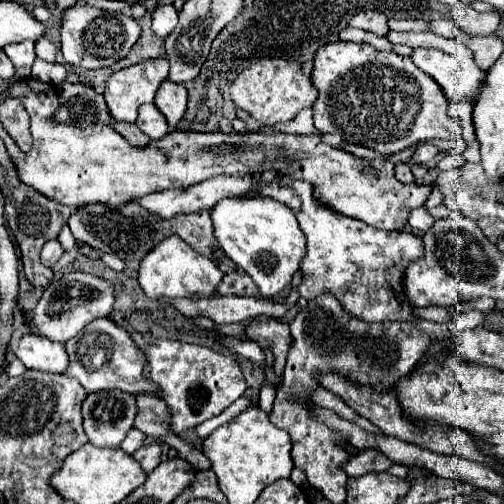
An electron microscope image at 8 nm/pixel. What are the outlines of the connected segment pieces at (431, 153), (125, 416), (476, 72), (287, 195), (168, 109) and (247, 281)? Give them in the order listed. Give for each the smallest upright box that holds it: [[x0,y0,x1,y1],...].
[[416,144,438,164],[84,390,136,448],[410,48,486,106],[260,178,424,322],[154,80,188,128],[220,268,258,296]]

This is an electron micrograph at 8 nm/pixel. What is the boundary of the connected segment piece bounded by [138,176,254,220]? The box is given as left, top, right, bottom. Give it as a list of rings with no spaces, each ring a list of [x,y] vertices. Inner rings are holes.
[[[216,176],[204,180],[190,188],[180,190],[162,190],[146,194],[138,200],[140,206],[148,214],[154,214],[162,220],[176,218],[180,214],[192,214],[198,210],[210,210],[224,196],[244,194],[254,184],[254,178],[232,178],[232,176]]]

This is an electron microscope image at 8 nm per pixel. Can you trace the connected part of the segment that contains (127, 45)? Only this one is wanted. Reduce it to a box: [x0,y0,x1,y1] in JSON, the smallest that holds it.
[60,4,140,70]

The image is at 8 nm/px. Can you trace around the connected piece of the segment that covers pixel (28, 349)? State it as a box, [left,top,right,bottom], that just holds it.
[12,334,68,372]

